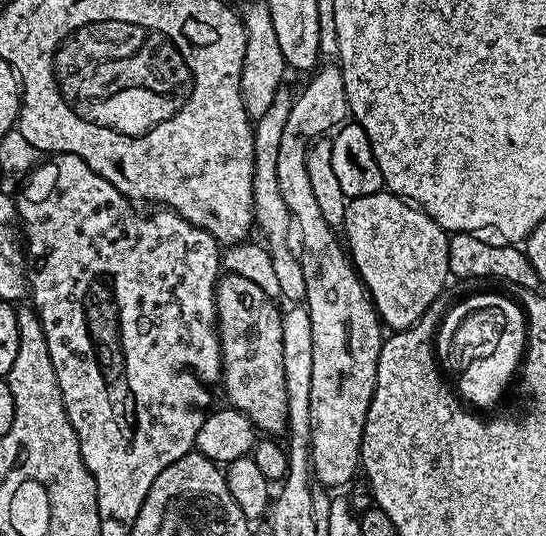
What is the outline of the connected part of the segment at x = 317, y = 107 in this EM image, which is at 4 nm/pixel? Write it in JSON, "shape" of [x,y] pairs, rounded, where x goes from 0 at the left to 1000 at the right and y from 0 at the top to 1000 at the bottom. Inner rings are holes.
{"shape":[[[617,119],[590,121],[568,146],[573,147],[553,164],[551,177],[546,174],[537,185],[533,216],[526,216],[526,233],[518,237],[518,261],[511,261],[511,299],[504,306],[504,321],[511,321],[511,358],[531,401],[540,409],[542,427],[544,422],[551,427],[548,479],[555,522],[562,522],[555,563],[557,569],[566,569],[566,638],[573,644],[573,670],[562,687],[562,698],[570,705],[570,884],[590,909],[603,910],[636,905],[645,896],[647,882],[656,882],[672,761],[679,754],[690,715],[690,674],[701,636],[701,608],[667,526],[636,479],[634,461],[619,431],[599,418],[584,388],[584,373],[577,373],[577,351],[570,351],[570,328],[562,321],[568,274],[590,254],[623,237],[639,213],[625,125]]]}

